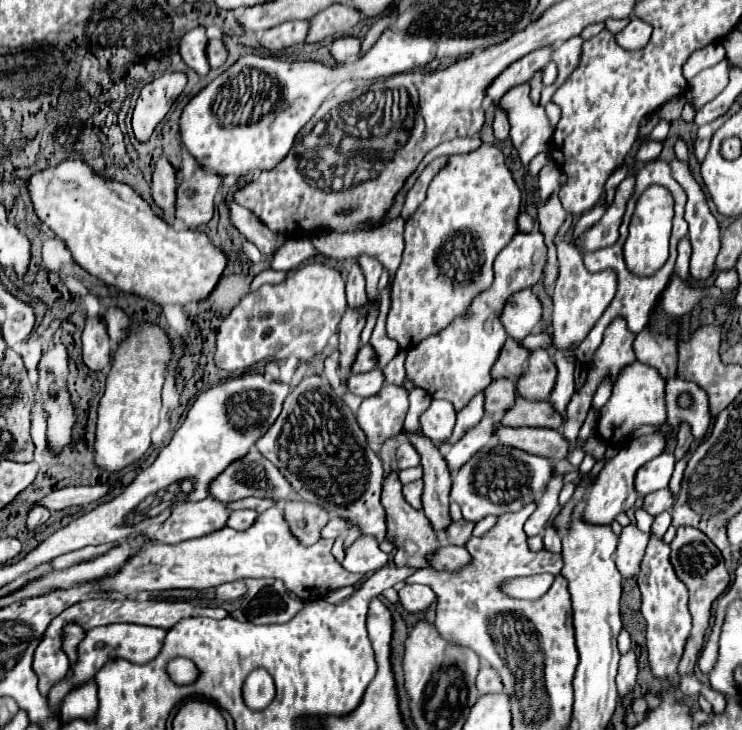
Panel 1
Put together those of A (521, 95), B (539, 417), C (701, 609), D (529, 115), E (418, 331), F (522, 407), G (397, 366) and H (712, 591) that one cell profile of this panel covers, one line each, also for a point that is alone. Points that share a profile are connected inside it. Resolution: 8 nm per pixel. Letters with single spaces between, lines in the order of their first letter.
A D
B F
C H
E
G

